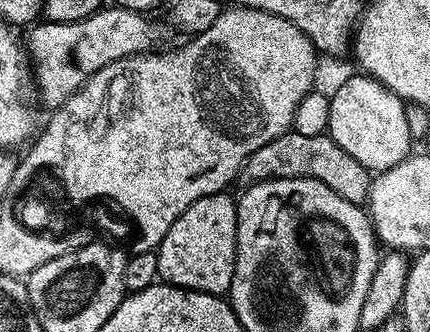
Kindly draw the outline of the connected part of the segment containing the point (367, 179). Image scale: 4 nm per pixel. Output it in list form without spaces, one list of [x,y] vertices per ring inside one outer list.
[[[289,129],[254,152],[244,162],[242,175],[243,178],[248,178],[248,181],[259,181],[269,176],[282,179],[305,176],[317,179],[322,181],[322,185],[334,189],[338,197],[361,205],[369,202],[369,195],[372,192],[373,176],[368,168],[363,167],[354,157],[350,157],[350,153],[346,153],[346,149],[342,149],[342,145],[338,145],[327,133],[306,137],[306,133]]]

